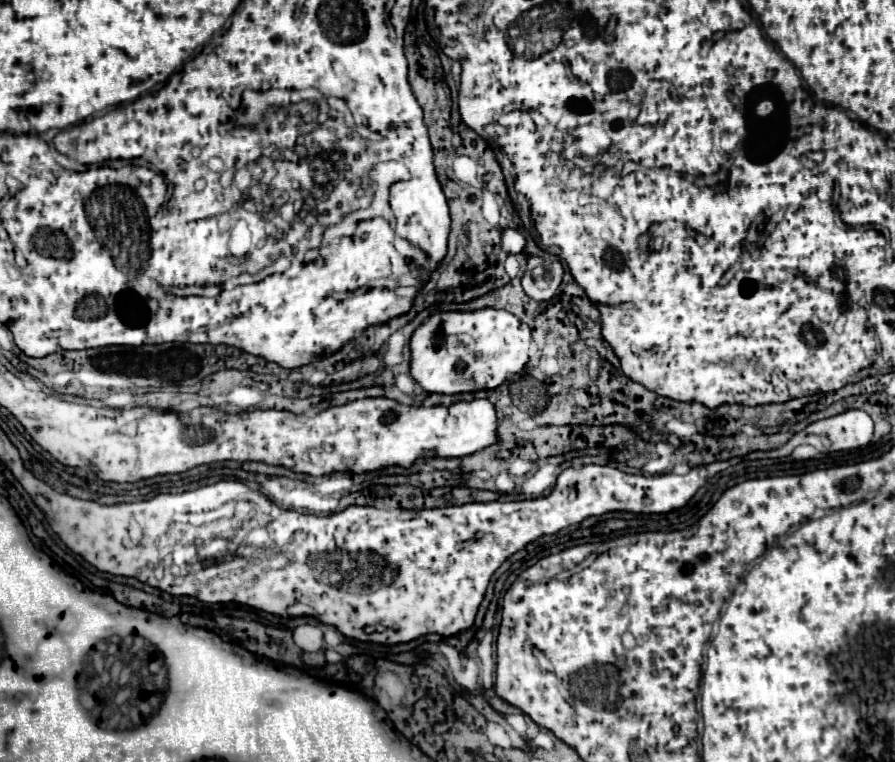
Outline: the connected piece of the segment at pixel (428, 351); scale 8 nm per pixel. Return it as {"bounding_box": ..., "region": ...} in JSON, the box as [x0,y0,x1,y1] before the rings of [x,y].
{"bounding_box":[410,310,530,394],"region":[[[506,310],[438,312],[412,334],[410,374],[426,392],[462,394],[492,390],[525,368],[530,342],[530,328]]]}

